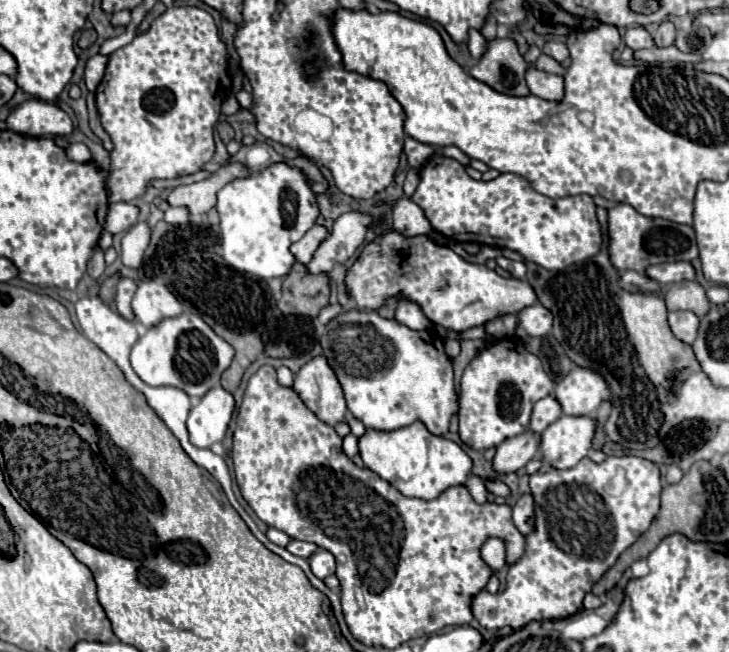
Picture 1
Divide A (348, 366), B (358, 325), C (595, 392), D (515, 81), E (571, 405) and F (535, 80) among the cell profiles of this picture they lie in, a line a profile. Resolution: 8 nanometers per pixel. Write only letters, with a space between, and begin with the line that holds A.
A B
C E
D
F

